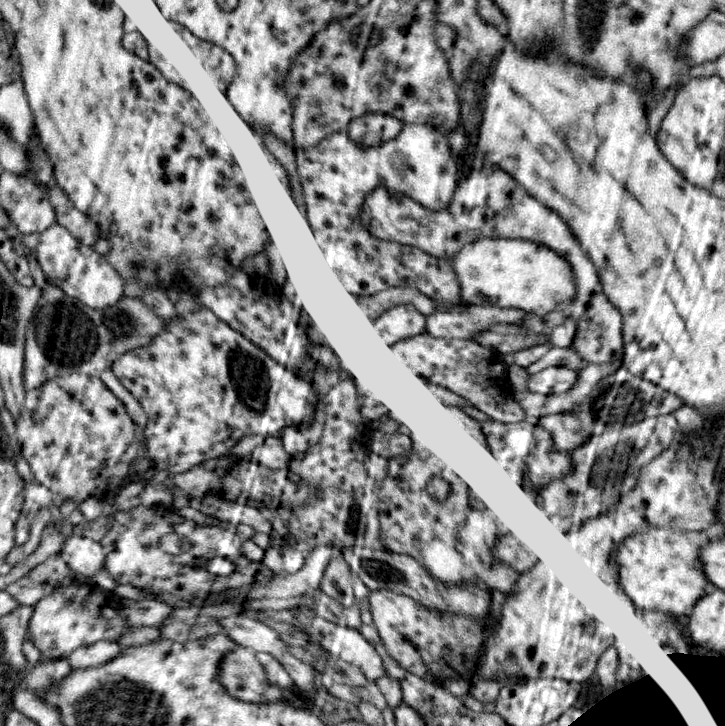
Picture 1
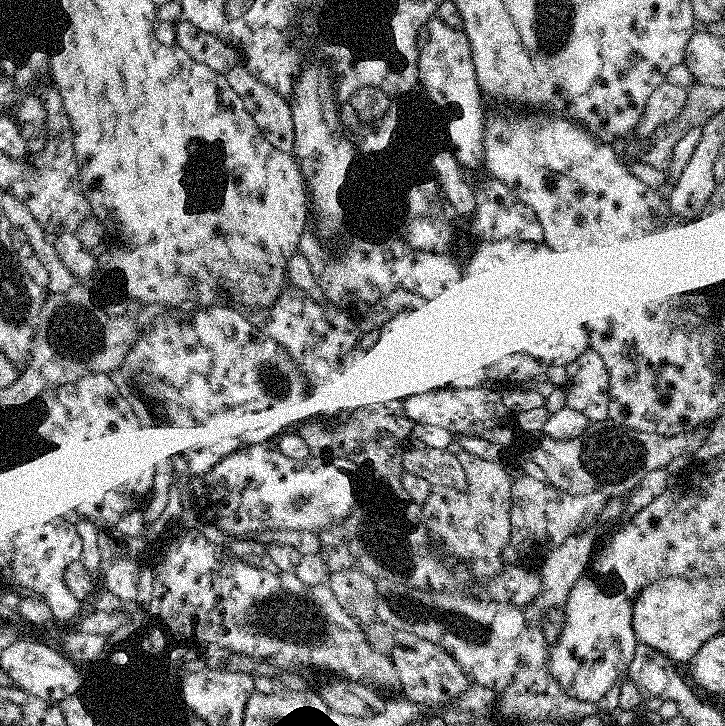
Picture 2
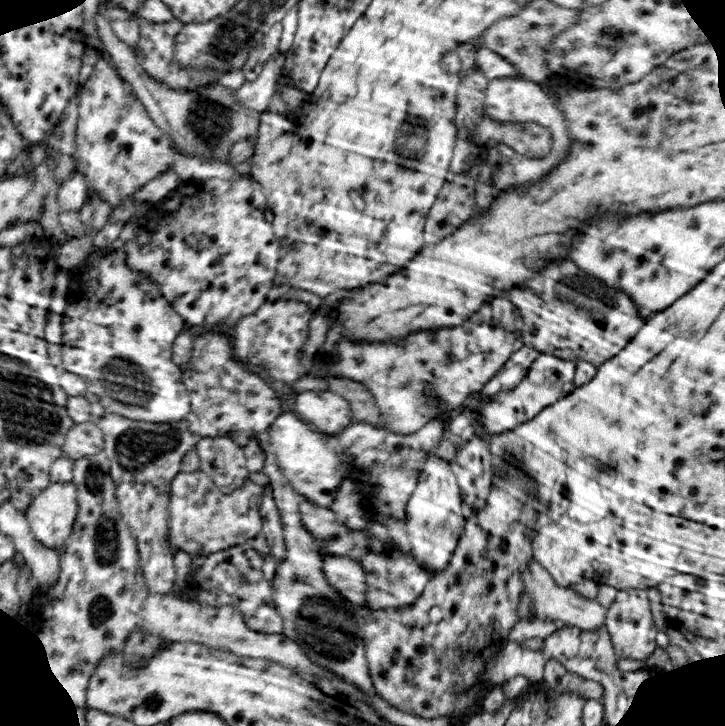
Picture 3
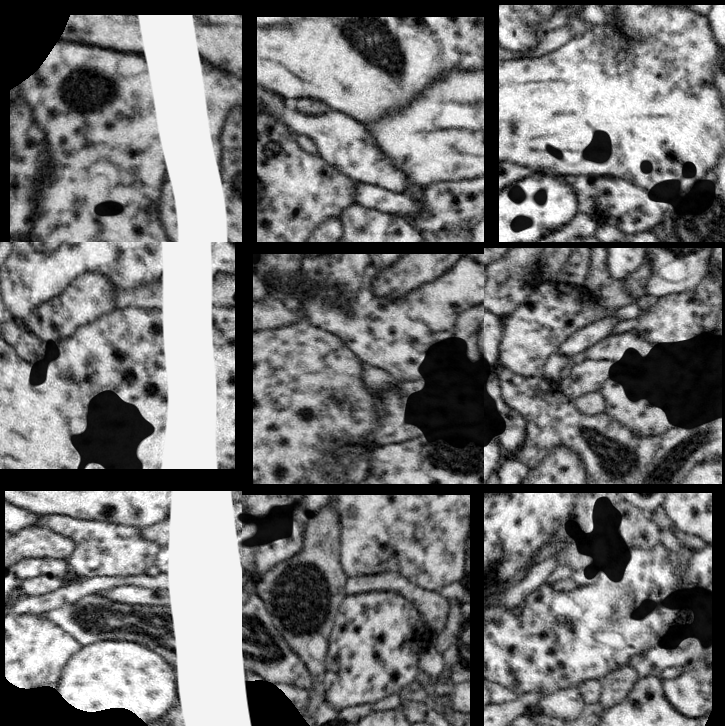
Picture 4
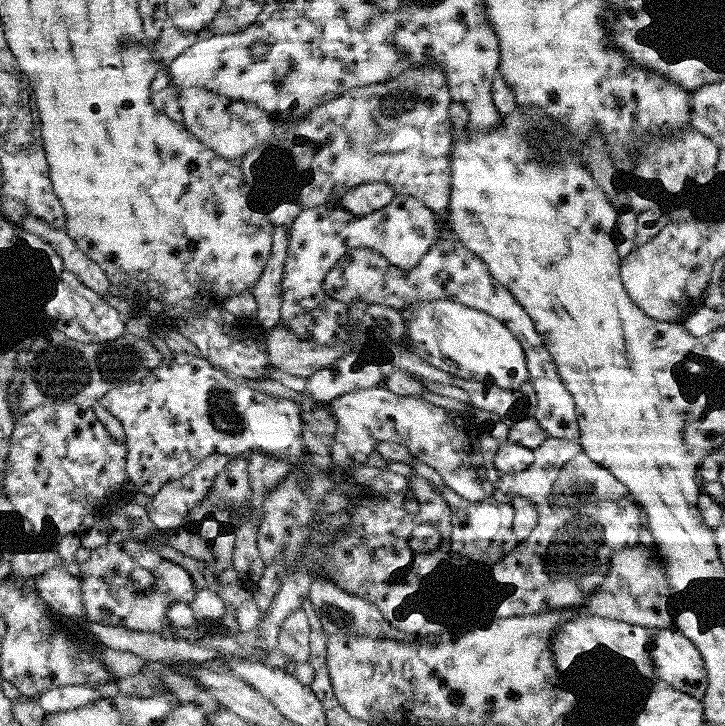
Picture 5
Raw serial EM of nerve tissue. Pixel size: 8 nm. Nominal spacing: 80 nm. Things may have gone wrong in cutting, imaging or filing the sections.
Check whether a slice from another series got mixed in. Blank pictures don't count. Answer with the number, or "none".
none

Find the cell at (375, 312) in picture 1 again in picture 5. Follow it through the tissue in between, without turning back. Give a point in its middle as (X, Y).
(289, 355)

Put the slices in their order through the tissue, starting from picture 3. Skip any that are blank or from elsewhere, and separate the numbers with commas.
3, 2, 4, 1, 5

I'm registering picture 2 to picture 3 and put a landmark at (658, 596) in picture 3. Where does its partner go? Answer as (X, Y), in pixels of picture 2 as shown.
(709, 19)

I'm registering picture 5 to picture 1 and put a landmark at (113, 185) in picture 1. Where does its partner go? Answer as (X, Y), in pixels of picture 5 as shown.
(126, 239)

